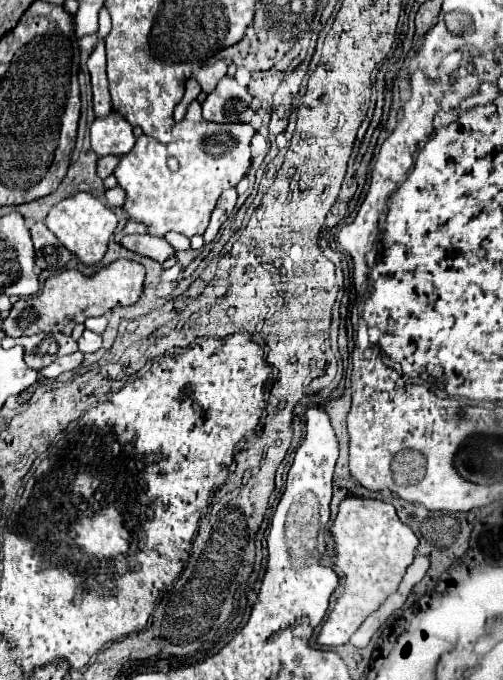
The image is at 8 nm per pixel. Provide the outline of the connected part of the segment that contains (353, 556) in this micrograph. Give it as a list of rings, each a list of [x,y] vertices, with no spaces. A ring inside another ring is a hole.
[[[346,497],[340,507],[334,523],[328,527],[334,537],[334,557],[332,565],[344,571],[344,593],[338,597],[332,615],[322,625],[316,643],[322,647],[340,647],[350,641],[352,633],[362,625],[362,619],[376,611],[384,599],[394,593],[406,573],[406,567],[414,559],[418,547],[418,537],[414,531],[404,525],[396,509],[390,503],[362,497]]]

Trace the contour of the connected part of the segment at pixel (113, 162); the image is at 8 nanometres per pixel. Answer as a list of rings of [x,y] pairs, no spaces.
[[[114,155],[100,157],[100,159],[98,159],[98,169],[96,169],[98,177],[100,177],[100,179],[106,179],[106,177],[110,177],[116,165],[118,165],[118,157],[114,157]]]

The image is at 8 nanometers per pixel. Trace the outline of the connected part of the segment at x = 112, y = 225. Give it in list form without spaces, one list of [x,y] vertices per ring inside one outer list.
[[[76,193],[72,197],[62,199],[50,209],[46,217],[46,227],[66,245],[66,249],[72,255],[76,255],[86,265],[96,265],[104,257],[108,249],[108,241],[116,231],[116,225],[118,225],[116,213],[110,207],[102,205],[90,193]]]

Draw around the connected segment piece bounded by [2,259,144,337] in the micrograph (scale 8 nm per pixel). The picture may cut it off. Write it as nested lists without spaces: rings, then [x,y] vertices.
[[[126,259],[114,261],[90,277],[82,275],[80,271],[66,269],[58,275],[48,277],[44,289],[38,295],[16,301],[10,315],[2,323],[2,331],[8,337],[36,335],[40,331],[44,333],[60,331],[64,335],[70,335],[74,325],[84,323],[88,317],[100,317],[118,305],[134,305],[140,299],[142,285],[144,285],[144,267],[140,263]]]

